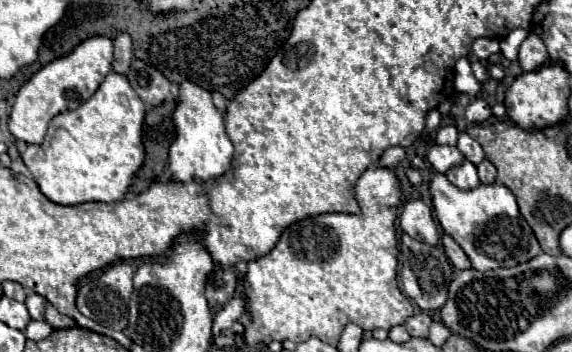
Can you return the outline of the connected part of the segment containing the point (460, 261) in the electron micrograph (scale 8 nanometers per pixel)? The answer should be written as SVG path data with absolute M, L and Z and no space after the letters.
M448 234L442 236L442 244L444 244L444 250L446 250L446 256L450 258L450 262L452 262L458 270L470 268L470 260L468 260L468 256L464 254L464 250L462 250L462 248L460 248Z

